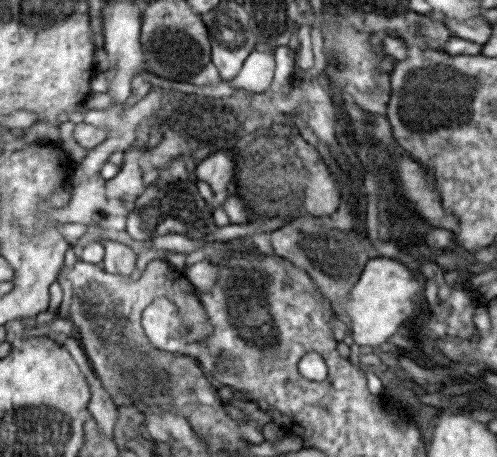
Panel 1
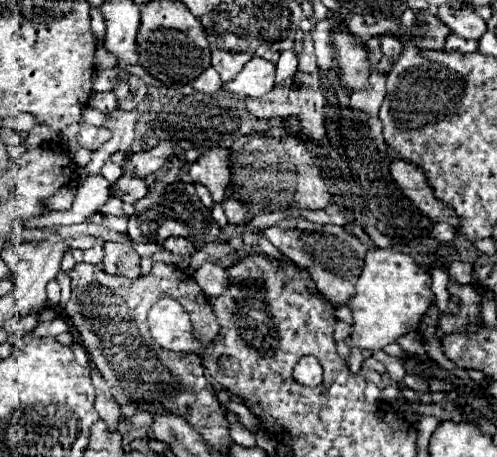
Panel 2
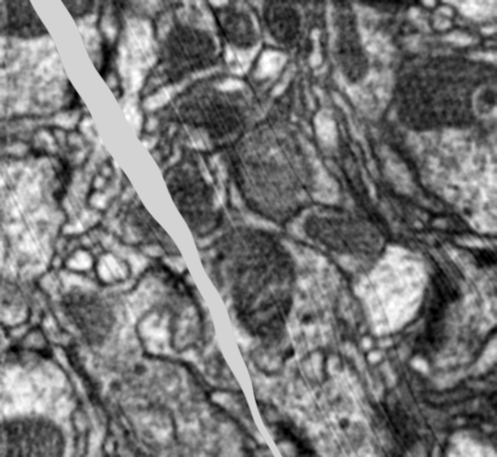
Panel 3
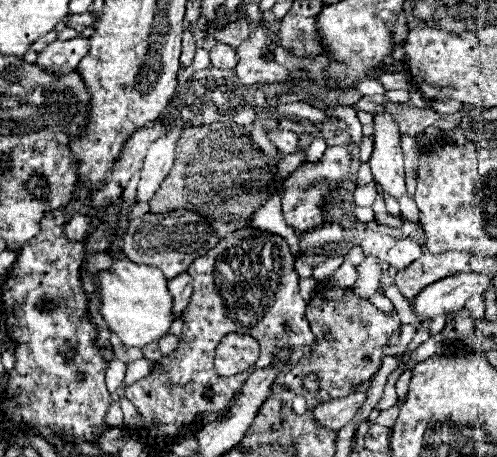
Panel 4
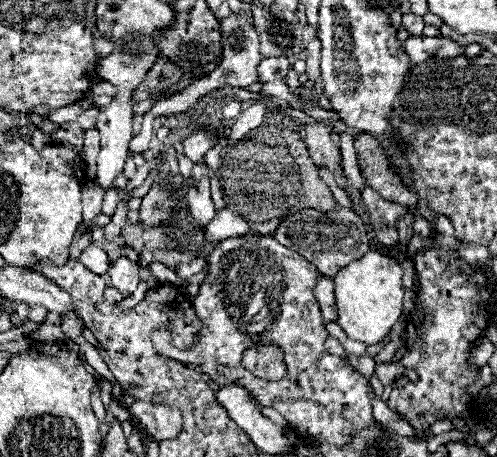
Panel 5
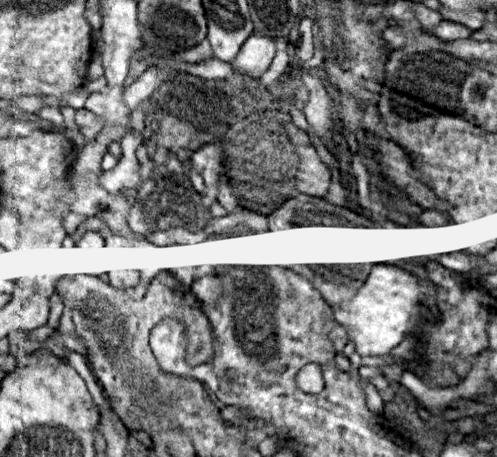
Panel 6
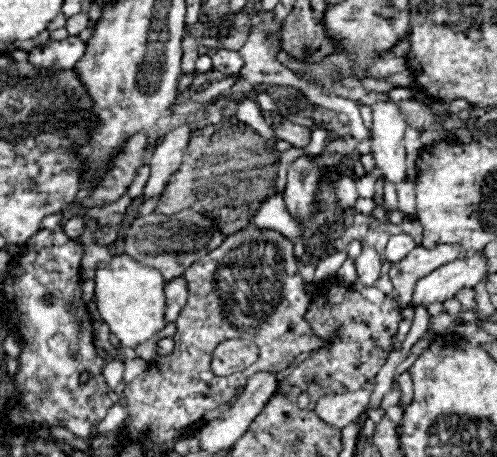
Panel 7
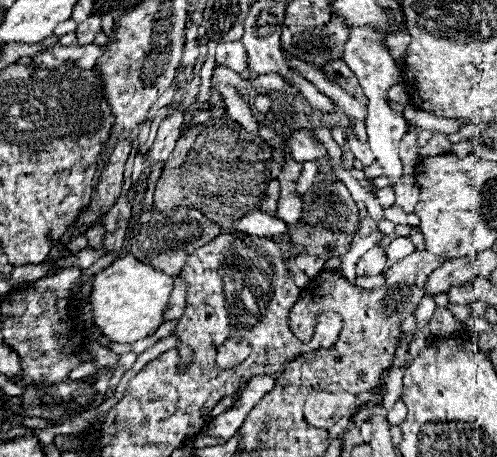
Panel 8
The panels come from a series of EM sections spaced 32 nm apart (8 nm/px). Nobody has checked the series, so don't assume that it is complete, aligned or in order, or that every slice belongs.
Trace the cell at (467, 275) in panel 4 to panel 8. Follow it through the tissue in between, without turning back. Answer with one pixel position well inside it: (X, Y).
(460, 272)

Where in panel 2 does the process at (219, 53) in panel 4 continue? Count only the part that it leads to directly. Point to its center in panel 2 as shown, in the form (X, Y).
(259, 77)

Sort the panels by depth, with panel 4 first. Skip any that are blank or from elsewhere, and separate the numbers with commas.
4, 7, 5, 8, 3, 6, 1, 2

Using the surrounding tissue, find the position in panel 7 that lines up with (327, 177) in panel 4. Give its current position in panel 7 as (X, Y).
(329, 165)

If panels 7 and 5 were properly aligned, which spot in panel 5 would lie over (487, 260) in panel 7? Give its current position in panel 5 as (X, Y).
(0, 273)

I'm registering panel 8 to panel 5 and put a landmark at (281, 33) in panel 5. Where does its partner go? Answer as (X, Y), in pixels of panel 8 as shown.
(224, 16)

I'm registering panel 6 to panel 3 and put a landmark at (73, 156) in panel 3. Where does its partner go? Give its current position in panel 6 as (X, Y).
(81, 134)

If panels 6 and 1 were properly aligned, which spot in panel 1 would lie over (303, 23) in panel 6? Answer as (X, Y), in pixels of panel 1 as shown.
(301, 30)

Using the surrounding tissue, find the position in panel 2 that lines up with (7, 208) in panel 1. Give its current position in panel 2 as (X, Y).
(11, 210)

